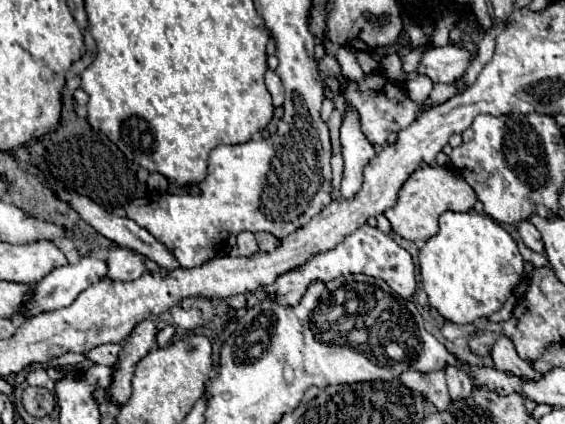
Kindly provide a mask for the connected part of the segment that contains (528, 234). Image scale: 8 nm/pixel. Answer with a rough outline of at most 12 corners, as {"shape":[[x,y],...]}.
{"shape":[[529,221],[517,233],[531,251],[543,253],[541,233]]}

